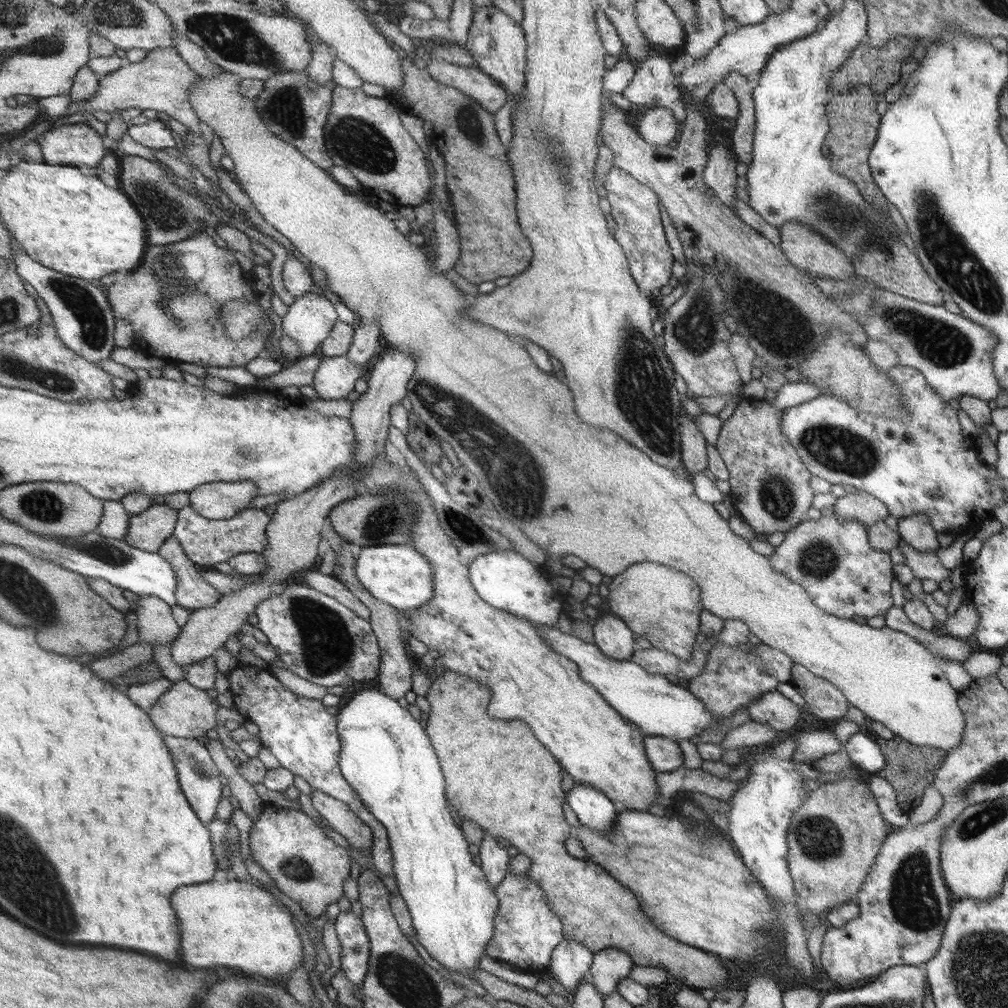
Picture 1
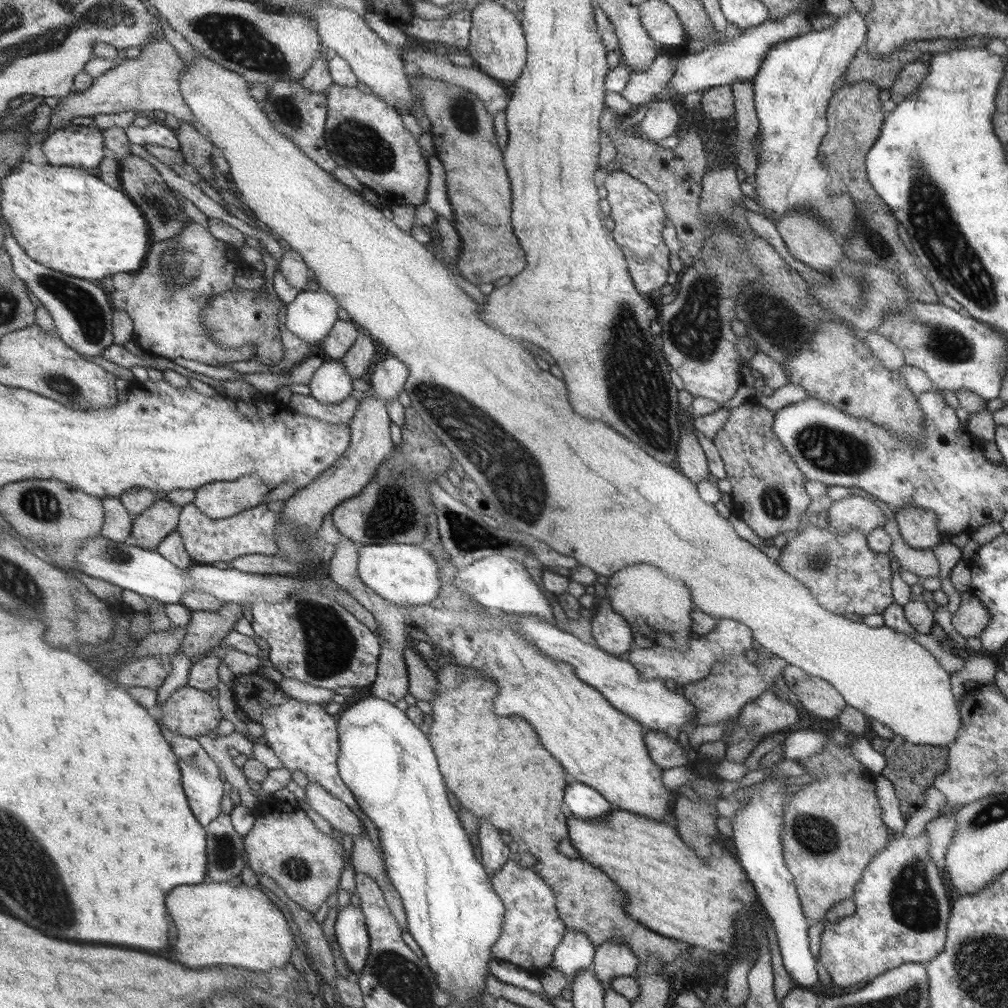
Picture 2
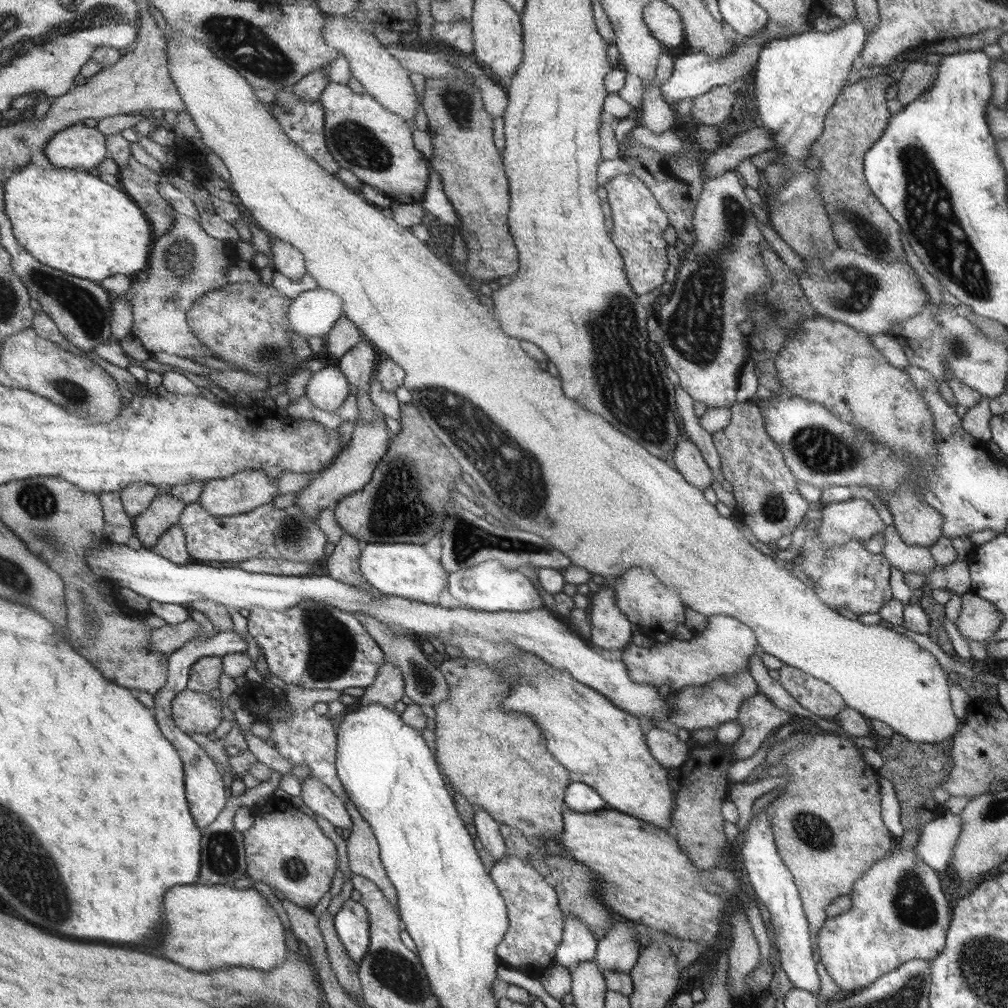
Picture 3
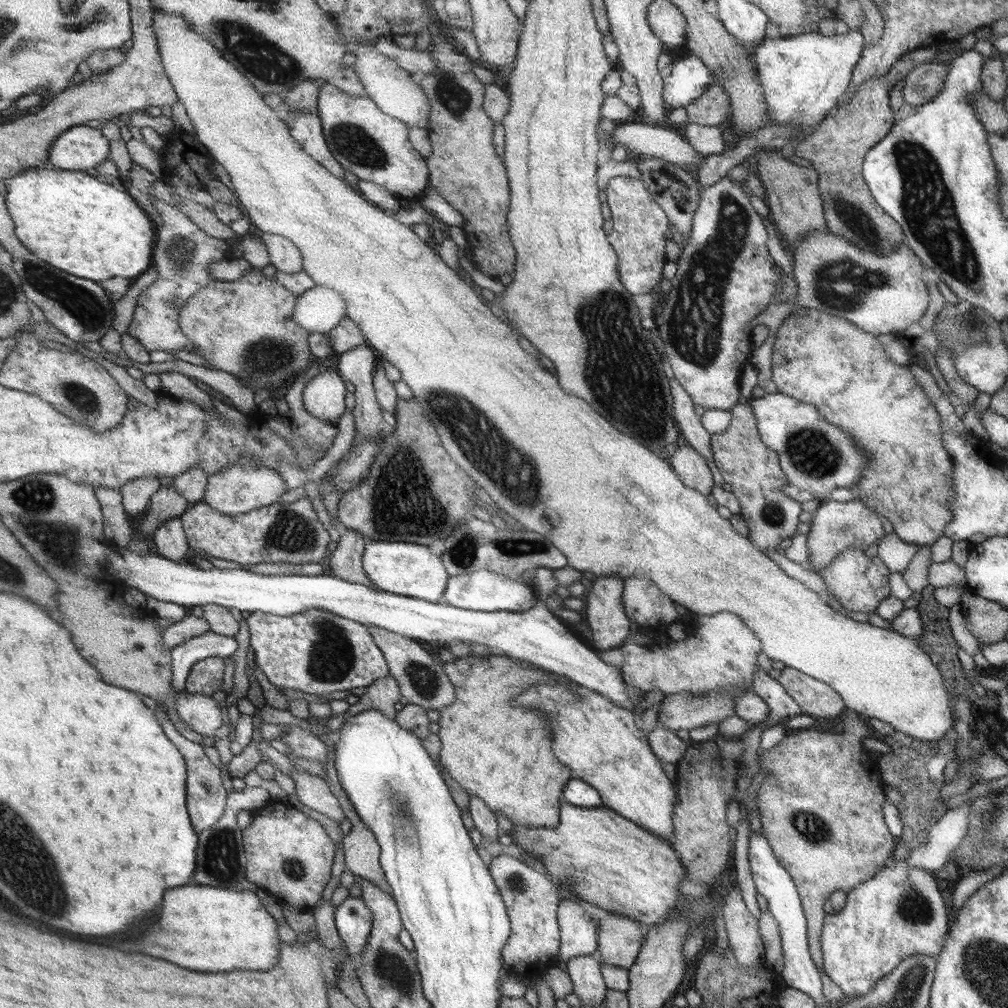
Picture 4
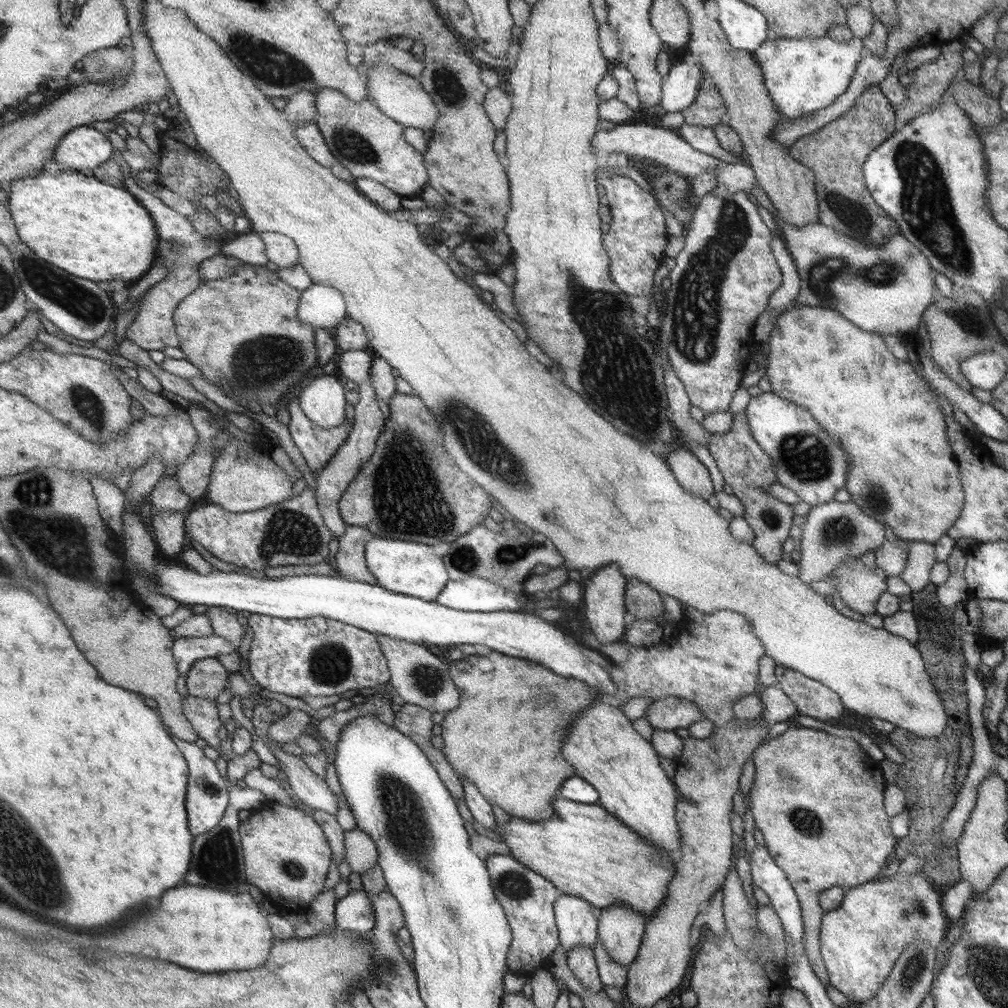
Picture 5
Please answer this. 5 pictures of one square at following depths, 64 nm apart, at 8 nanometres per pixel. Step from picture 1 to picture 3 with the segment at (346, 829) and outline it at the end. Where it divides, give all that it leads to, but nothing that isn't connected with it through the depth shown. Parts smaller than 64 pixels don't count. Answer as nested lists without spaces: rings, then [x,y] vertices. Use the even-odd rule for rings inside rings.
[[[306,776],[300,782],[300,796],[307,808],[315,815],[328,820],[334,827],[351,830],[351,817],[345,811],[345,805],[332,789],[316,777]]]

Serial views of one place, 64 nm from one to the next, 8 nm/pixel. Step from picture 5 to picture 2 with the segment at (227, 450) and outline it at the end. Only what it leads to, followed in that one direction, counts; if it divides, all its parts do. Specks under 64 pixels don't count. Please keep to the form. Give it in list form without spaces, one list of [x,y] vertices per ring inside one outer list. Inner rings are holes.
[[[243,475],[231,481],[201,485],[194,490],[191,504],[205,516],[223,519],[257,507],[268,492],[269,488],[261,478]]]

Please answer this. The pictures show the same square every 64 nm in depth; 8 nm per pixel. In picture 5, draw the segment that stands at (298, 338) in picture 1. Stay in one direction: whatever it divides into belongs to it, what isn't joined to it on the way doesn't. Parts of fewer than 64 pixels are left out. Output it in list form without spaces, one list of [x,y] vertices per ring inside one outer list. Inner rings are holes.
[[[311,283],[300,292],[298,318],[316,328],[334,327],[346,316],[344,297],[332,286]]]

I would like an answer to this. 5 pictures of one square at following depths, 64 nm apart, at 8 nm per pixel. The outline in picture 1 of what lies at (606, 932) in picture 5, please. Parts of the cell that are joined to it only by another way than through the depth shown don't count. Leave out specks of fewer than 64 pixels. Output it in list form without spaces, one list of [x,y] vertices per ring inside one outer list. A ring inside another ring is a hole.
[[[604,949],[593,953],[592,966],[587,977],[604,998],[616,992],[617,984],[629,975],[634,961],[617,949]]]

